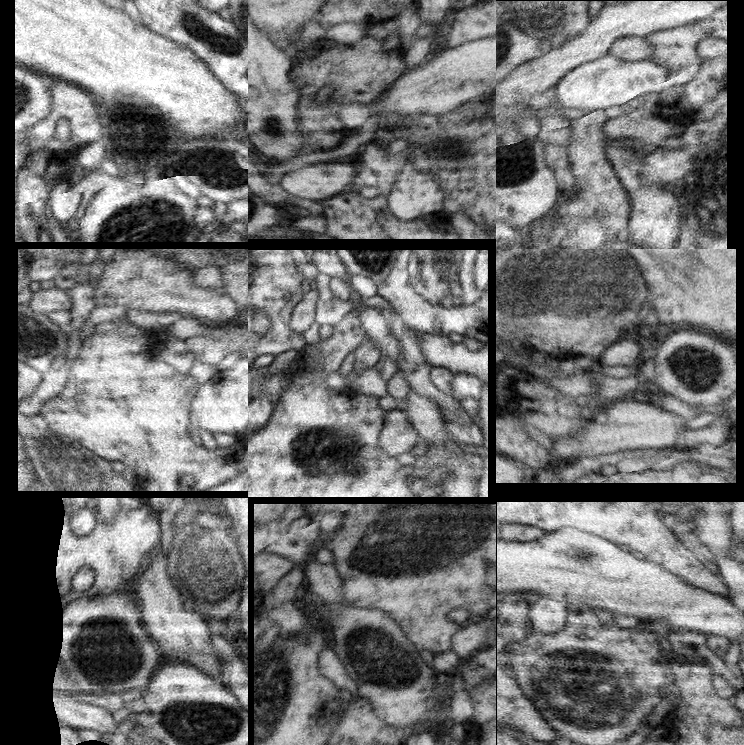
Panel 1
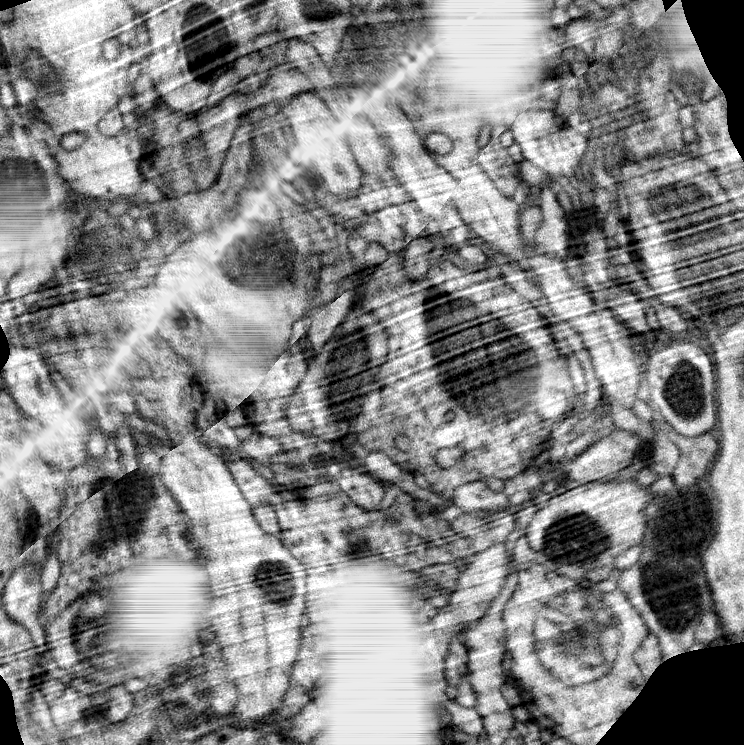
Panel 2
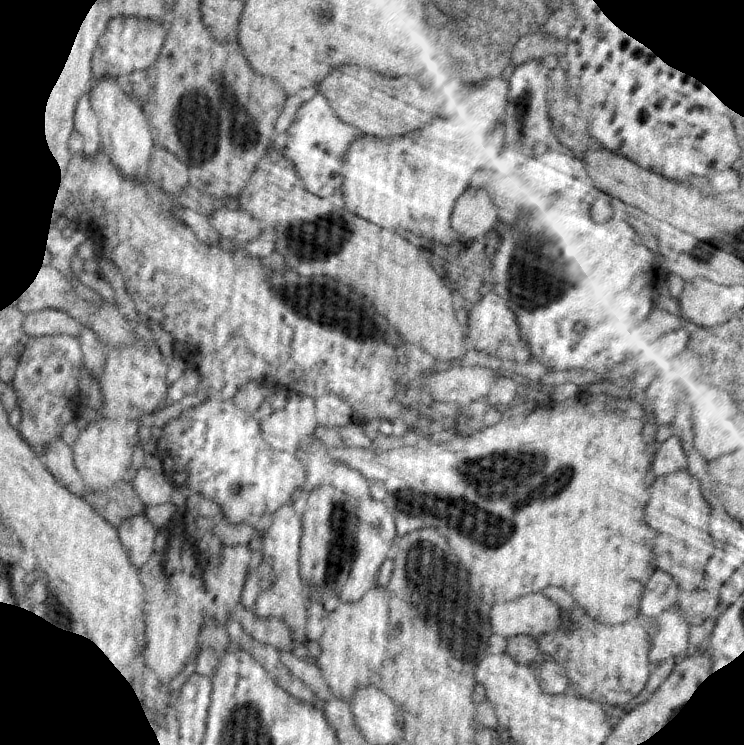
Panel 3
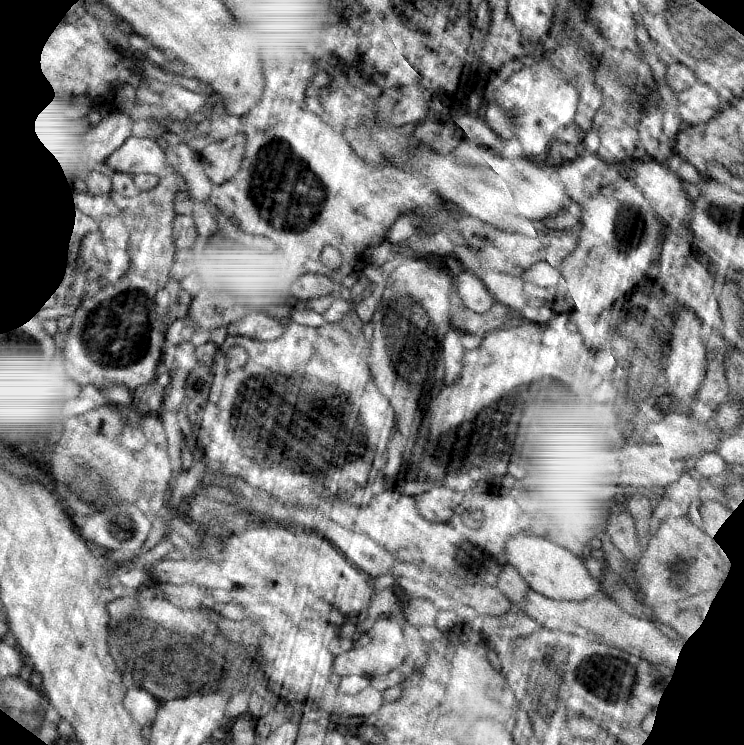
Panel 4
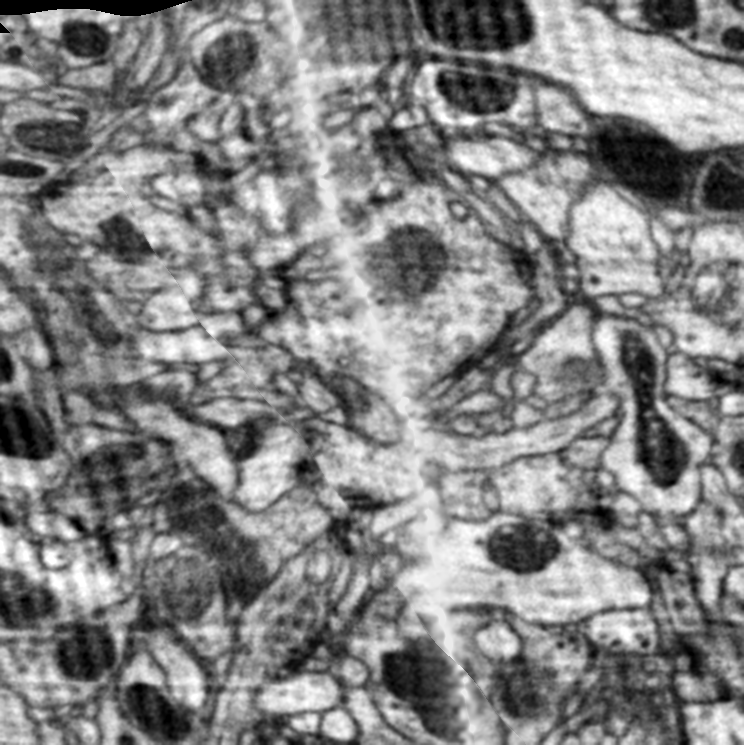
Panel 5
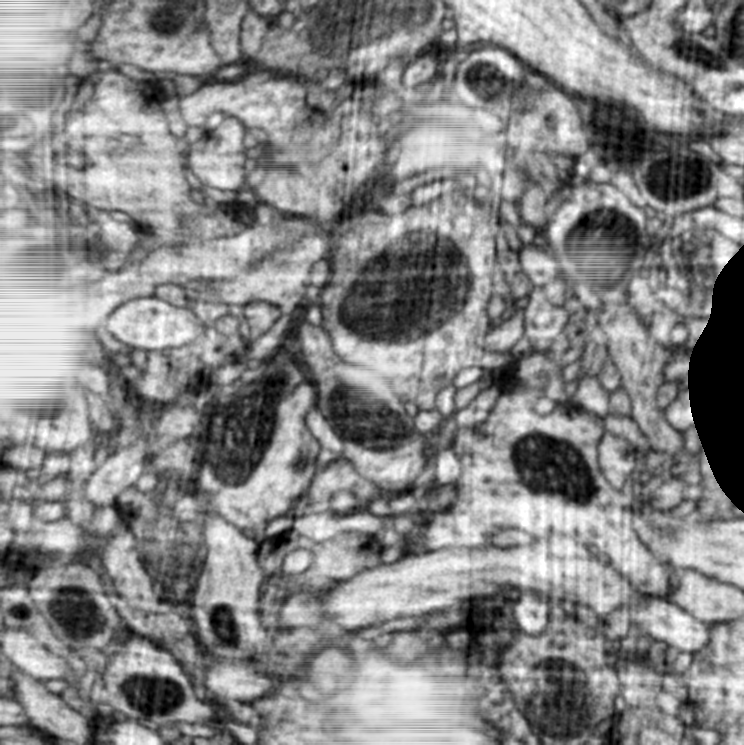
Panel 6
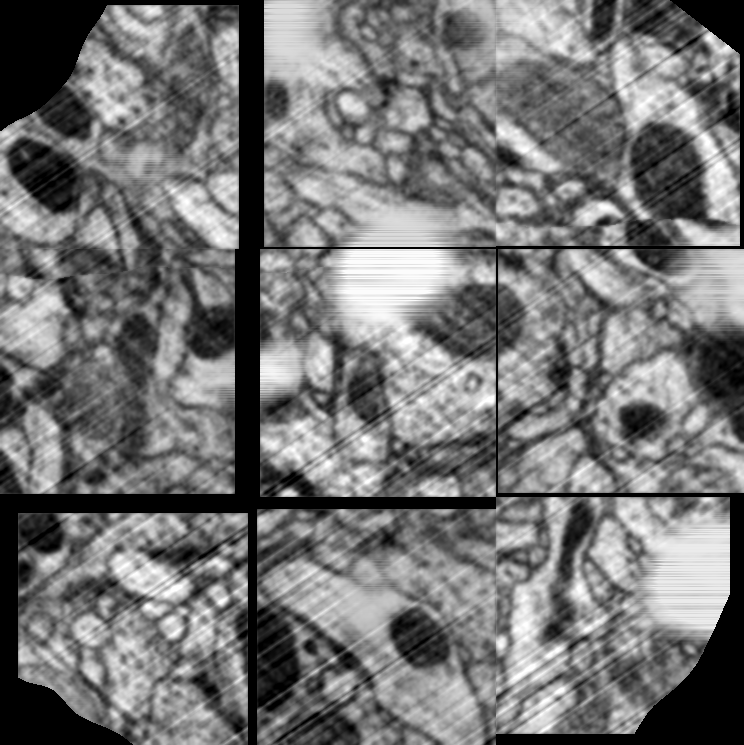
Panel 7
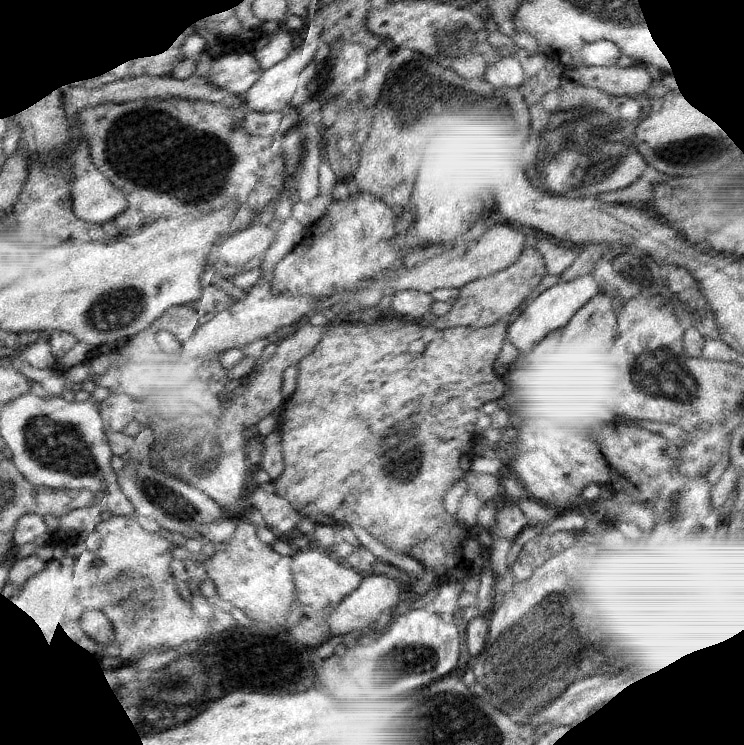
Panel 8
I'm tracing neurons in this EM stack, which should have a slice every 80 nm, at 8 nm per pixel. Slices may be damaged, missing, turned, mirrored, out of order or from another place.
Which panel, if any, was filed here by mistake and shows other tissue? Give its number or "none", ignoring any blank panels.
3

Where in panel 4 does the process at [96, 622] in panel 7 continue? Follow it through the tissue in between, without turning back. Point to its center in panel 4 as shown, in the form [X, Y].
[697, 102]

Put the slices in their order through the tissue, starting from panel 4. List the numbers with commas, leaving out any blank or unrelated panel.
4, 6, 1, 2, 7, 5, 8

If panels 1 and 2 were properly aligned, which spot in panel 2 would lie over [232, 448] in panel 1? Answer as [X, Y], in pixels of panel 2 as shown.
[508, 161]

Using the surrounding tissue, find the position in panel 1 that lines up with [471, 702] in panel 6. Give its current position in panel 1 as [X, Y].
[470, 193]

